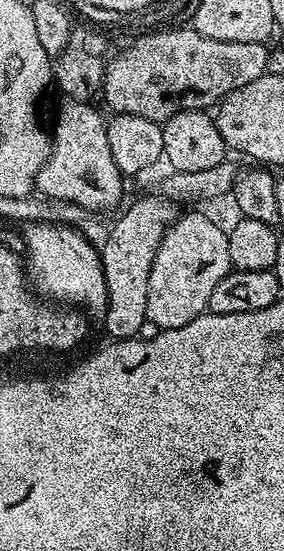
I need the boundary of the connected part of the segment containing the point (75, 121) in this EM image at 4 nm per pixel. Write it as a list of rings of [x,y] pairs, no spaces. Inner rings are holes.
[[[67,98],[61,101],[56,112],[56,125],[50,128],[48,157],[36,175],[35,191],[49,200],[77,204],[89,213],[112,208],[119,202],[126,180],[118,166],[114,166],[114,157],[110,155],[105,117],[100,117],[89,101]]]

